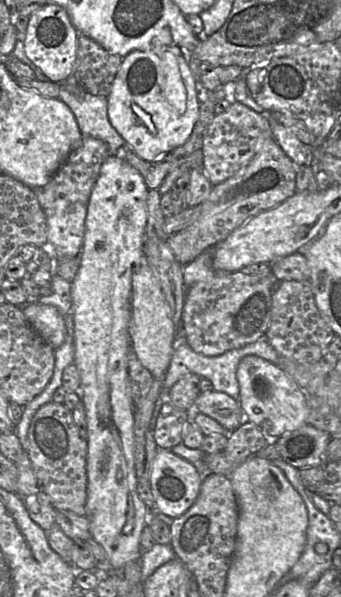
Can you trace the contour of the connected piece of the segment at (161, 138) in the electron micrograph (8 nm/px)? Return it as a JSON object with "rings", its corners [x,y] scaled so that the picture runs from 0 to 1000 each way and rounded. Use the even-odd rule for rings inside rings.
{"rings":[[[484,75],[443,84],[393,84],[361,95],[314,168],[314,189],[326,209],[390,253],[428,270],[452,270],[543,241],[584,203],[589,174],[584,142],[540,99],[537,84],[516,75]]]}

